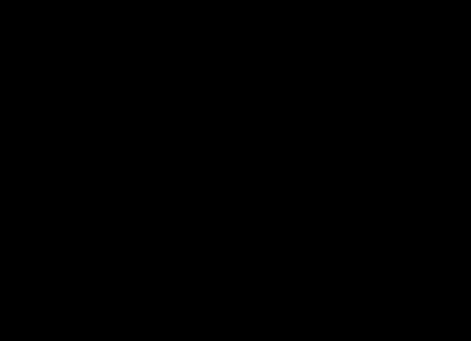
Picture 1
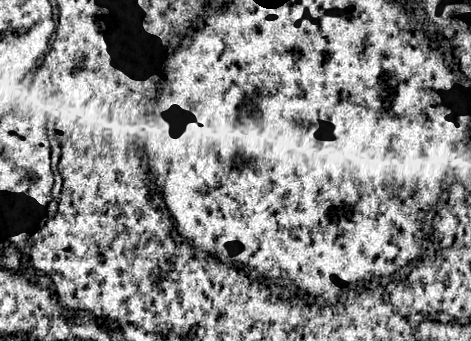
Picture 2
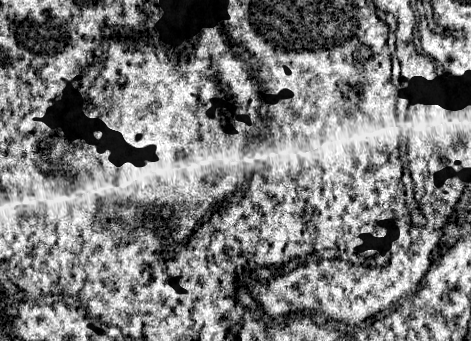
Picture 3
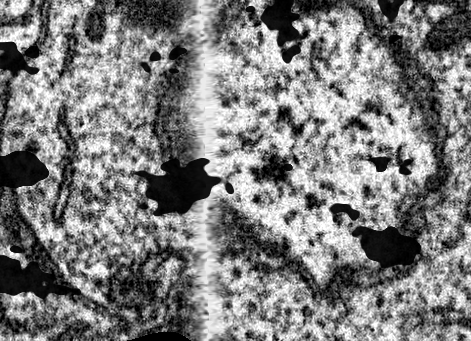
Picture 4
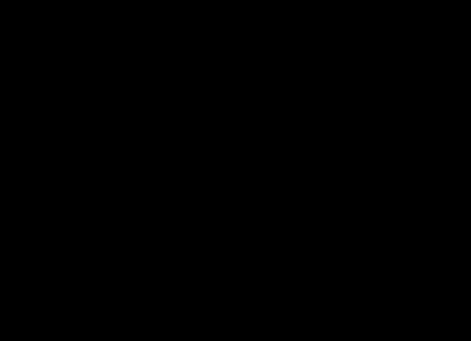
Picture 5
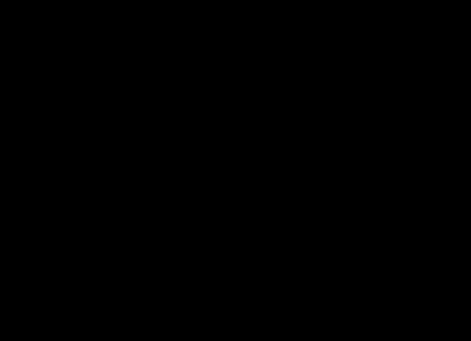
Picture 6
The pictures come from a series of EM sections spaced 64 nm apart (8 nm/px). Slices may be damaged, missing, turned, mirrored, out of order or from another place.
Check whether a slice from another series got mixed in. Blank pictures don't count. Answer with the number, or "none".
none

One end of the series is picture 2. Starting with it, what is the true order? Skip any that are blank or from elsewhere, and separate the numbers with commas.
2, 4, 3

